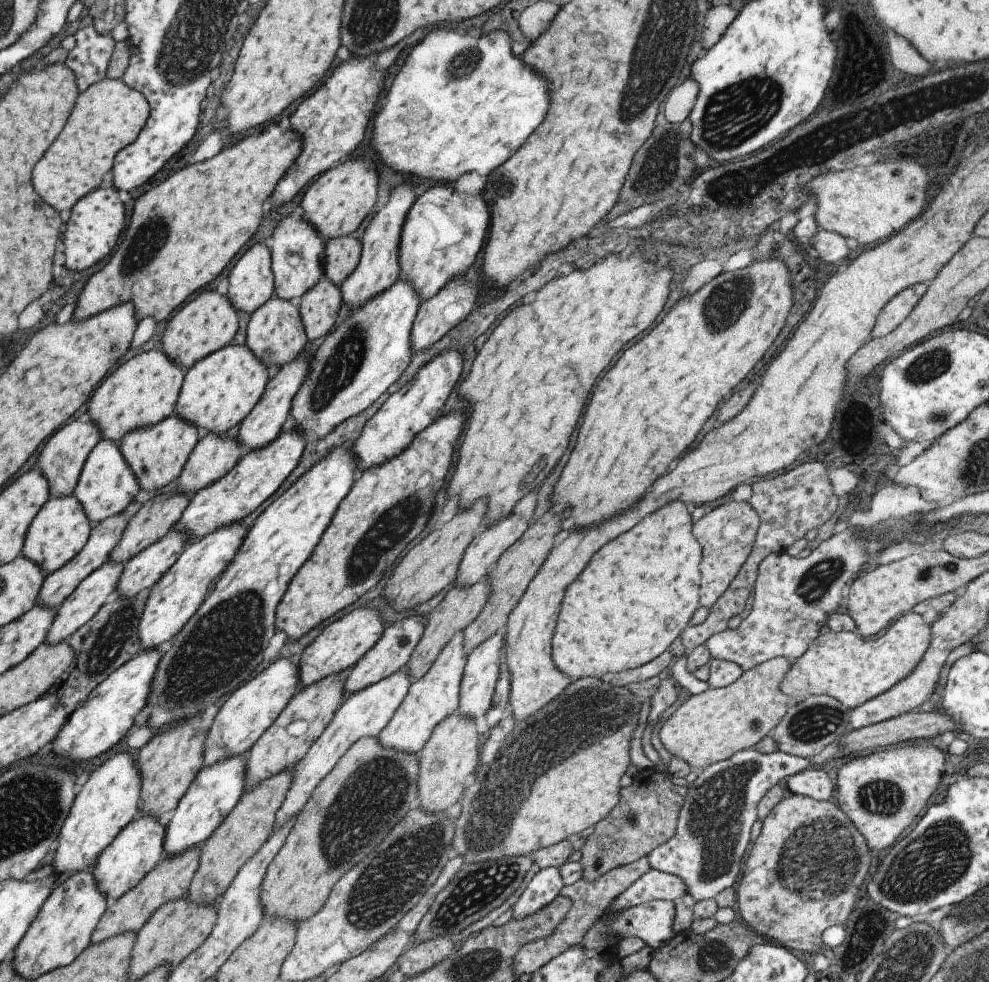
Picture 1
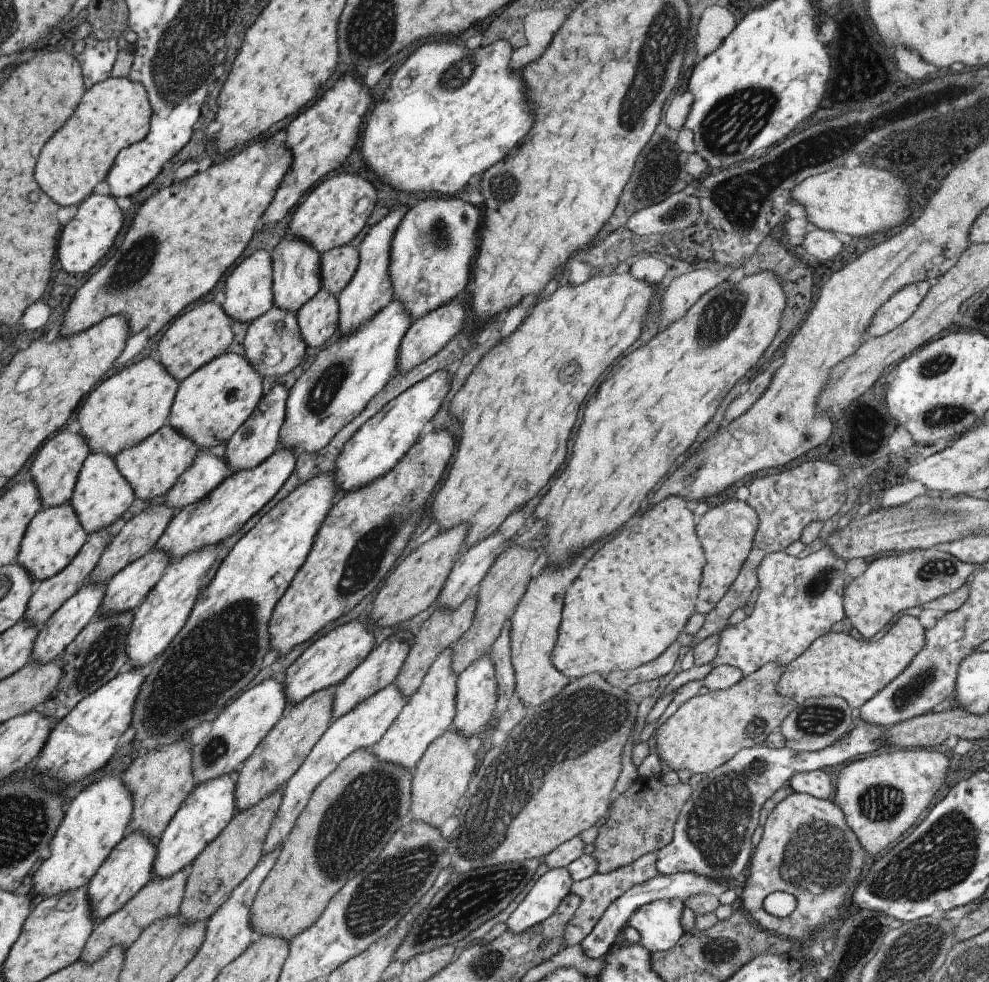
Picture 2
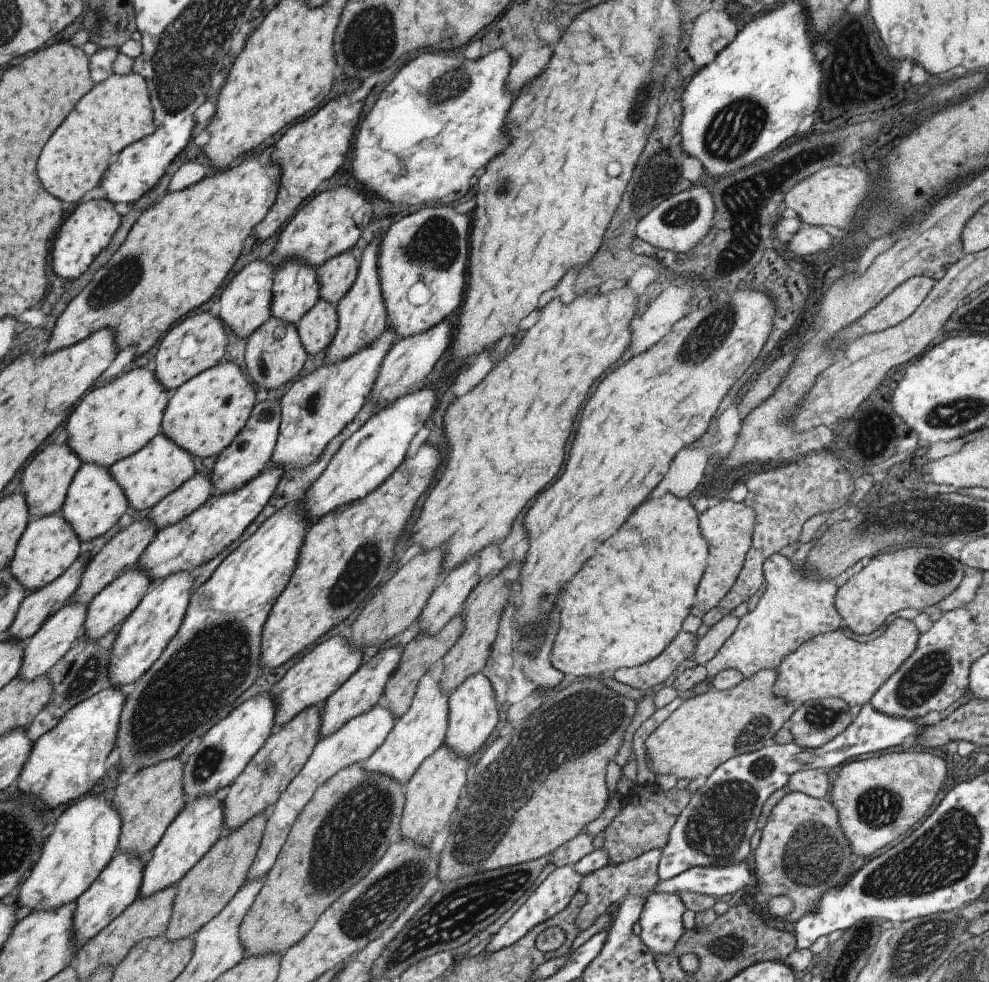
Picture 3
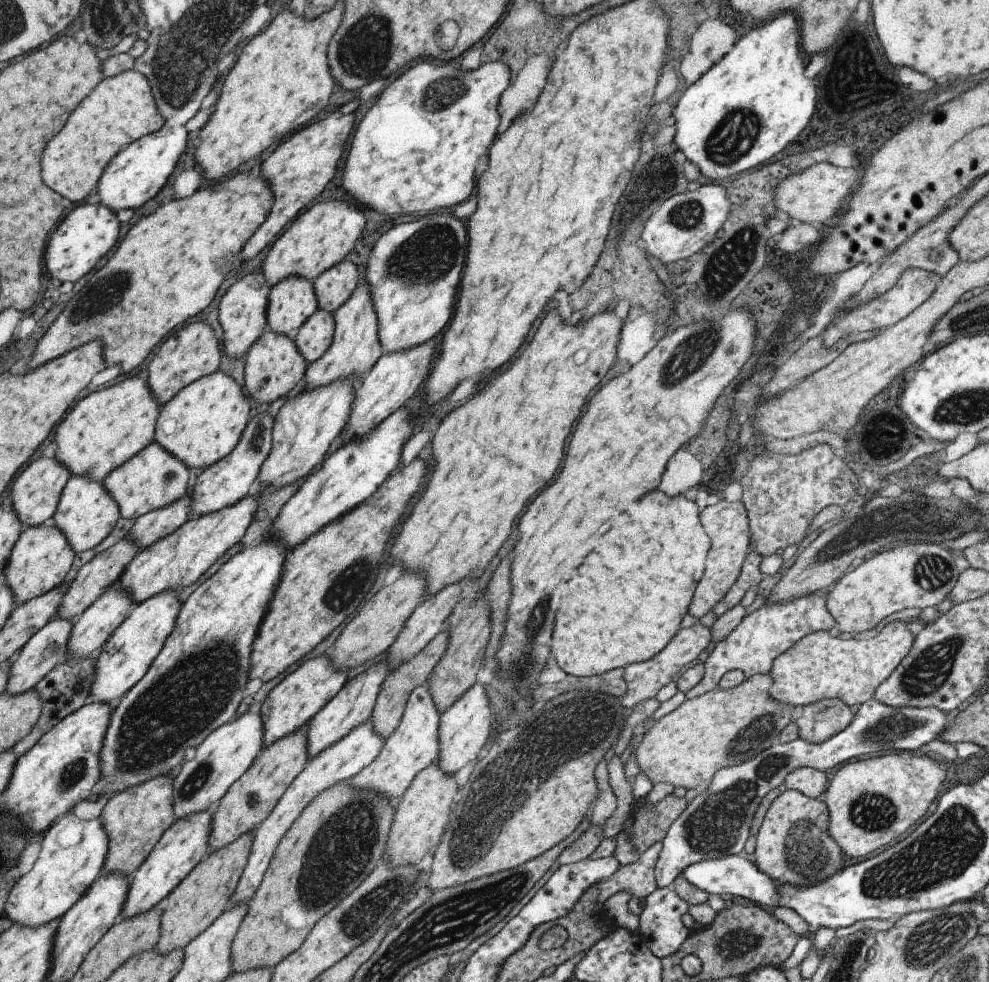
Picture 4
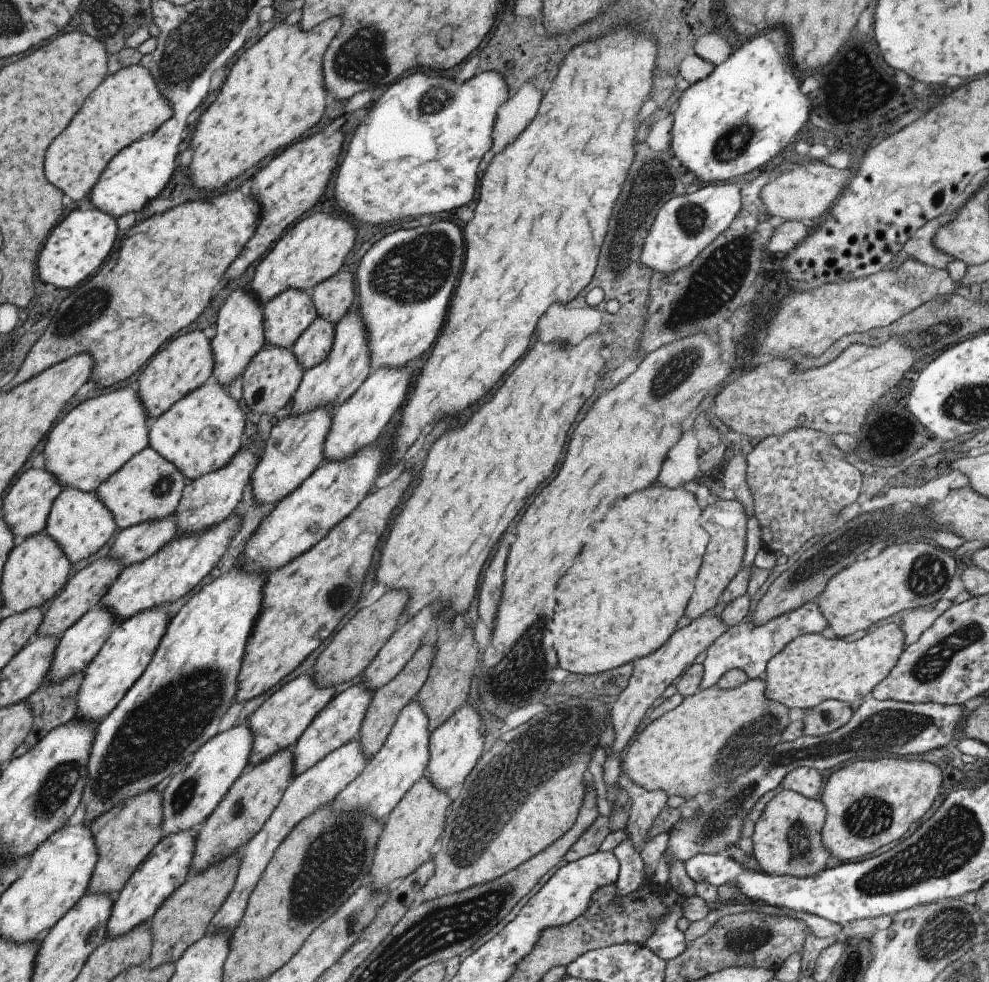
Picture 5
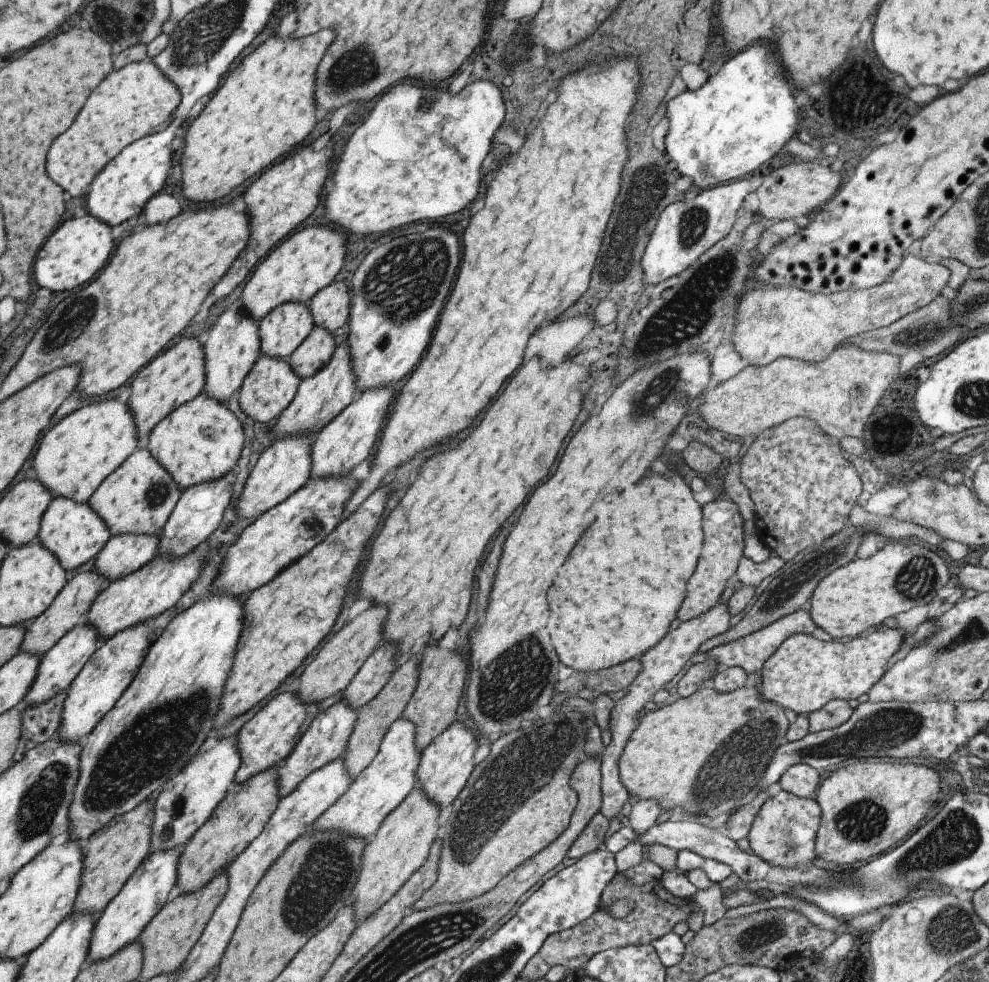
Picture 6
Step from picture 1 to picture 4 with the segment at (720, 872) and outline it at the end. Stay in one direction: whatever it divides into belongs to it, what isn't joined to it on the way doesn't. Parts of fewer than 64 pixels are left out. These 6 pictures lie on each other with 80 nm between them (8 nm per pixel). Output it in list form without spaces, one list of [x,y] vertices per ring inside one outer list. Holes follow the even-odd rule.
[[[871,698],[860,704],[849,724],[831,738],[820,743],[795,739],[766,748],[752,759],[719,769],[686,809],[669,825],[660,840],[662,847],[654,866],[656,888],[670,886],[676,874],[700,860],[743,854],[743,844],[749,836],[750,822],[761,799],[770,790],[782,785],[785,775],[799,767],[811,767],[825,772],[839,764],[887,750],[917,750],[919,746],[938,738],[945,730],[947,713],[933,707],[894,707]]]

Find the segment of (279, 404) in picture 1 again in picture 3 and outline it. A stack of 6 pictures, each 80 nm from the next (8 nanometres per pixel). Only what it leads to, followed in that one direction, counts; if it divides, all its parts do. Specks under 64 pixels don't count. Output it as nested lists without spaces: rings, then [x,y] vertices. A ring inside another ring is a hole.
[[[271,399],[254,405],[245,426],[217,455],[211,466],[208,476],[211,496],[235,493],[245,486],[246,482],[253,480],[264,468],[267,468],[270,462],[280,421],[280,406],[278,402]]]

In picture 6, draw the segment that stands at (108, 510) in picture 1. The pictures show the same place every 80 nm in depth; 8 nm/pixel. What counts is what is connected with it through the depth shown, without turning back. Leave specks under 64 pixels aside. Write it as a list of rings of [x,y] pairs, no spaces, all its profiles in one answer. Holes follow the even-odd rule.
[[[55,497],[50,500],[41,515],[36,539],[45,547],[66,570],[75,570],[77,566],[91,560],[109,540],[106,524],[89,507],[88,503],[76,503],[74,499]]]

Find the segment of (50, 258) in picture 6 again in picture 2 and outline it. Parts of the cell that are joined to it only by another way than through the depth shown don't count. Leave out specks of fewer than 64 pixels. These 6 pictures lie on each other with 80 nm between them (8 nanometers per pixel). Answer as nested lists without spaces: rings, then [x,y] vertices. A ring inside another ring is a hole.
[[[91,193],[79,204],[71,220],[61,227],[57,242],[57,262],[60,270],[69,274],[85,274],[113,244],[117,232],[121,230],[123,218],[116,200],[111,195]]]

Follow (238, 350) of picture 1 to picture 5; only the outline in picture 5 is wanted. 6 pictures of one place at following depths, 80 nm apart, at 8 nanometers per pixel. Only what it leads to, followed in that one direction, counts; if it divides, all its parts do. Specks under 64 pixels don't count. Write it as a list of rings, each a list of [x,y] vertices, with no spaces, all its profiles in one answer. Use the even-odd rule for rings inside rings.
[[[210,376],[205,384],[174,402],[149,424],[147,446],[173,464],[185,482],[189,482],[226,466],[243,444],[244,424],[245,416],[240,406],[228,395],[226,388]]]

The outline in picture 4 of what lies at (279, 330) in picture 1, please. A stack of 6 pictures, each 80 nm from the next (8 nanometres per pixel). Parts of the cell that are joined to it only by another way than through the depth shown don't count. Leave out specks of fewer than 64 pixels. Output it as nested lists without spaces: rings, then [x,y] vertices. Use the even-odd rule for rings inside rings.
[[[265,329],[265,332],[249,347],[244,354],[244,384],[246,393],[259,404],[271,404],[279,398],[291,395],[295,384],[306,371],[306,362],[297,352],[293,338],[278,335]]]

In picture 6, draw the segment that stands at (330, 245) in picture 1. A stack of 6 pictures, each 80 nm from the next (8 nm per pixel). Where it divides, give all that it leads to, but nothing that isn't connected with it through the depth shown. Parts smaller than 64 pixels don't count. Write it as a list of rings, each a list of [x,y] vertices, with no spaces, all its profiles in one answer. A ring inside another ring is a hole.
[[[334,280],[318,290],[305,306],[313,317],[312,323],[315,327],[323,327],[335,336],[344,331],[350,309],[350,298],[345,284],[337,284]]]

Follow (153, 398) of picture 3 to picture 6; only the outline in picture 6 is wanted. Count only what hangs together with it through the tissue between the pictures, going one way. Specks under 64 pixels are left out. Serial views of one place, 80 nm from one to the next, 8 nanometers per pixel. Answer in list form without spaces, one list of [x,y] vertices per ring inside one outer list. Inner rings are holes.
[[[95,402],[79,408],[47,430],[33,454],[34,480],[53,497],[87,503],[99,483],[113,472],[139,446],[132,412],[123,402]]]

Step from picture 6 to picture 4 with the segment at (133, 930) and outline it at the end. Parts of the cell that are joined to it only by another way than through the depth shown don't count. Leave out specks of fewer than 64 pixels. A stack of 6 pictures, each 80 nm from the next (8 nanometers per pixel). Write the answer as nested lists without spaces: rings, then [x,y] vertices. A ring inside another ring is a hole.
[[[207,810],[177,819],[169,825],[137,870],[134,870],[131,876],[127,876],[128,892],[121,905],[121,918],[130,919],[163,903],[166,896],[189,871],[206,857],[211,820],[211,810]]]

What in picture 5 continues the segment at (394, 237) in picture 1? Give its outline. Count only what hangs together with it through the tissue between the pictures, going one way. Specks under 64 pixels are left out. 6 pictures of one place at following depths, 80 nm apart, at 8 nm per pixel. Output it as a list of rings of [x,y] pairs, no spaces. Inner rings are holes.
[[[352,307],[335,324],[334,339],[326,359],[317,366],[303,371],[298,387],[287,406],[288,414],[297,417],[318,407],[328,407],[329,409],[339,407],[366,379],[370,373],[369,368],[365,329],[358,309]]]

